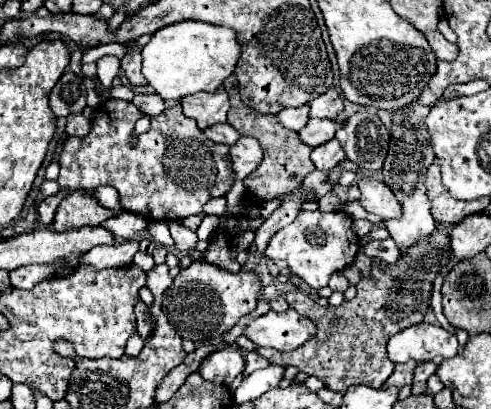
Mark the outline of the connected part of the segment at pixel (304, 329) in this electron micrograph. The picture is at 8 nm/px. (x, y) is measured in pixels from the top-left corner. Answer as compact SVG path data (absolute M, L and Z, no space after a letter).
M290 307L284 313L268 311L258 317L244 329L244 335L252 339L256 347L294 351L316 335L316 323Z

